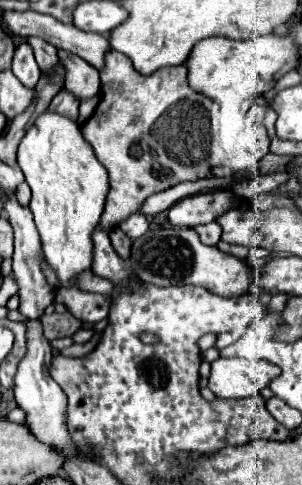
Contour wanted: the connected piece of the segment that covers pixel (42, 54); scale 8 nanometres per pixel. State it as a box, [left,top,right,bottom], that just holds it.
[26,36,58,70]

